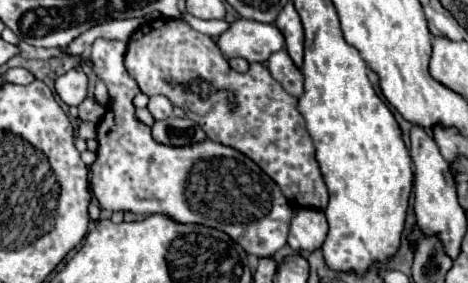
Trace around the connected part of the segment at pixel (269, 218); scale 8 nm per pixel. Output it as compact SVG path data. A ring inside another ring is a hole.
M104 39L94 41L90 53L92 69L96 77L104 81L104 85L108 87L112 99L112 103L104 113L104 119L98 123L96 129L98 151L96 151L96 161L90 165L90 185L100 207L108 211L132 211L142 215L166 213L178 223L200 223L220 229L228 233L238 245L242 245L246 253L252 253L256 257L274 255L280 247L286 245L290 219L292 219L292 205L280 193L278 185L252 159L222 143L204 139L202 143L192 143L190 147L166 147L164 143L154 141L150 135L150 127L144 125L140 119L136 119L136 107L132 99L140 89L122 63L124 53L126 53L126 43L104 41Z

